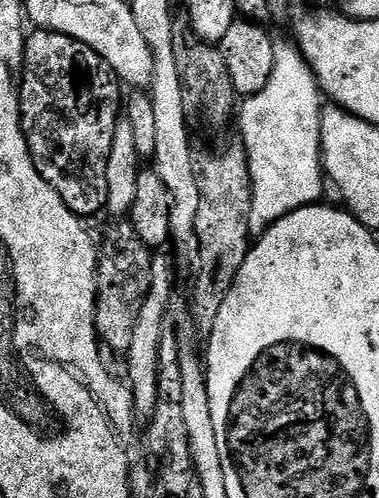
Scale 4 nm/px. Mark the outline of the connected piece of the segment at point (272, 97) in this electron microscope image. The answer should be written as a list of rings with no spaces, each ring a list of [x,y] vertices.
[[[282,40],[275,43],[275,67],[273,68],[273,76],[269,76],[269,84],[265,84],[265,88],[261,88],[261,92],[257,92],[252,98],[243,98],[241,105],[237,110],[237,126],[239,122],[239,130],[243,146],[247,149],[247,163],[249,164],[249,172],[251,173],[251,215],[249,216],[249,228],[252,235],[258,236],[263,231],[270,228],[277,220],[281,220],[285,216],[289,216],[289,212],[293,212],[302,206],[313,206],[320,201],[319,198],[323,194],[323,182],[325,186],[325,171],[323,168],[323,159],[321,151],[323,145],[321,144],[321,116],[323,115],[324,103],[321,99],[321,91],[319,89],[319,79],[316,78],[311,66],[303,58],[303,53],[300,52],[298,46],[294,41]]]

